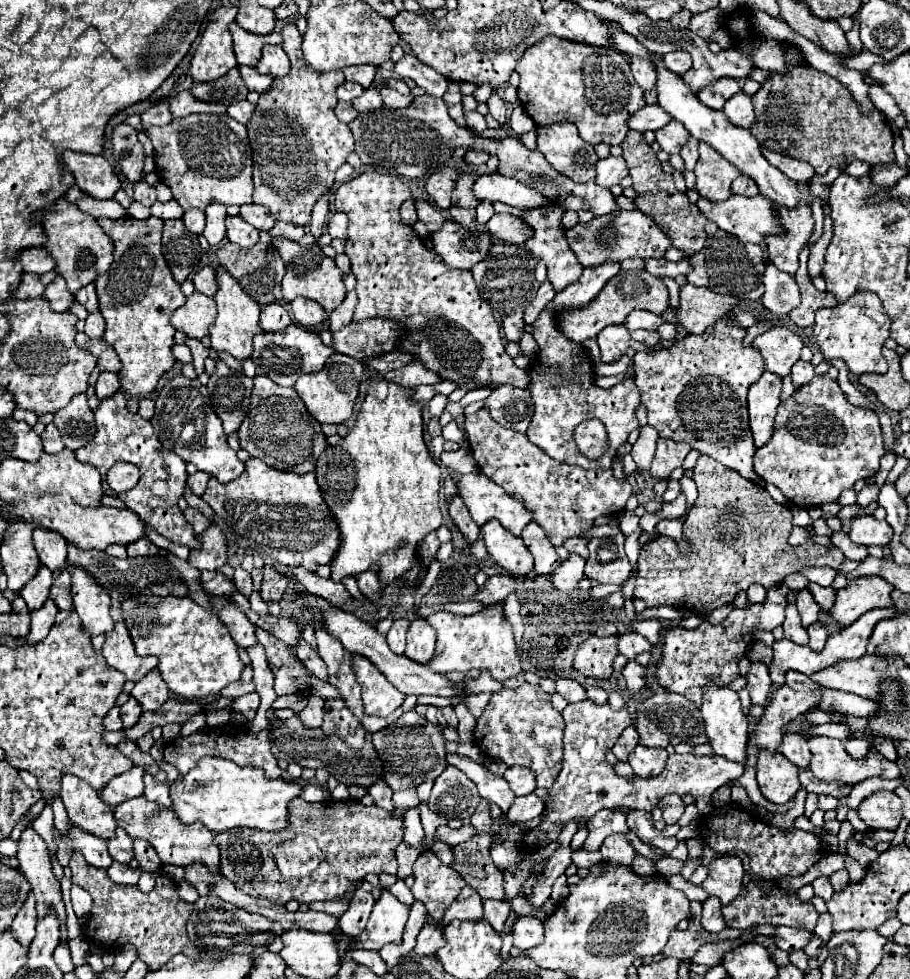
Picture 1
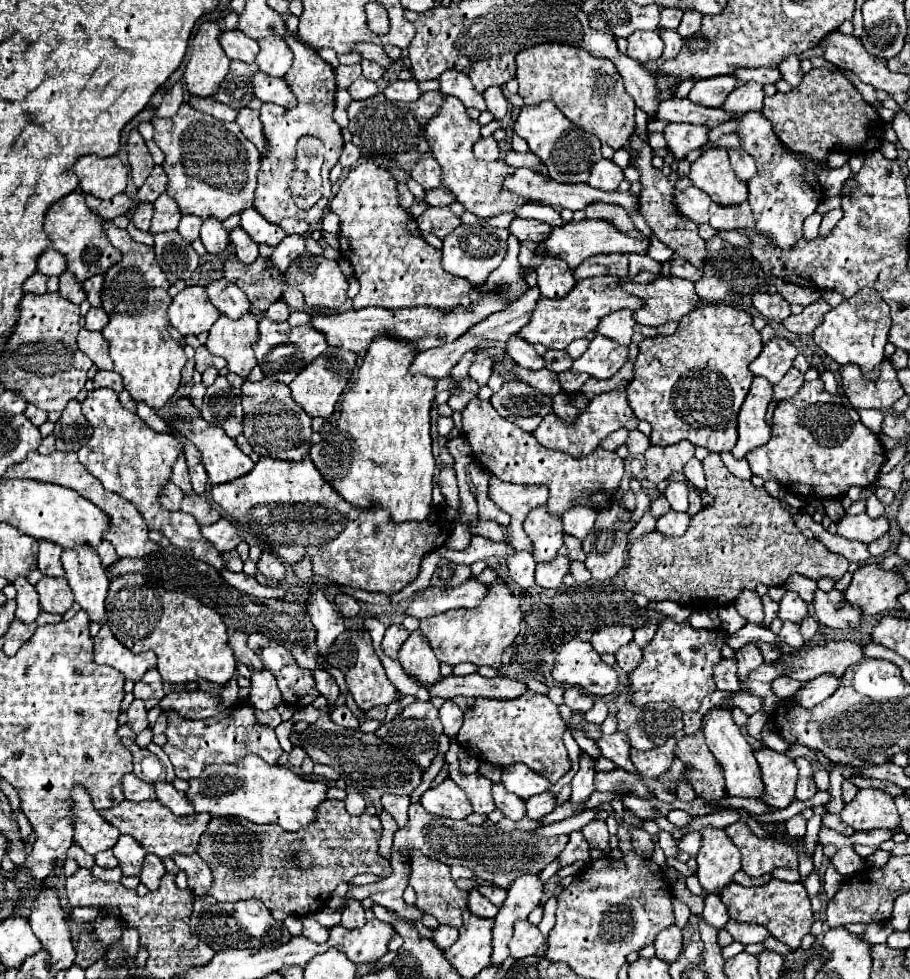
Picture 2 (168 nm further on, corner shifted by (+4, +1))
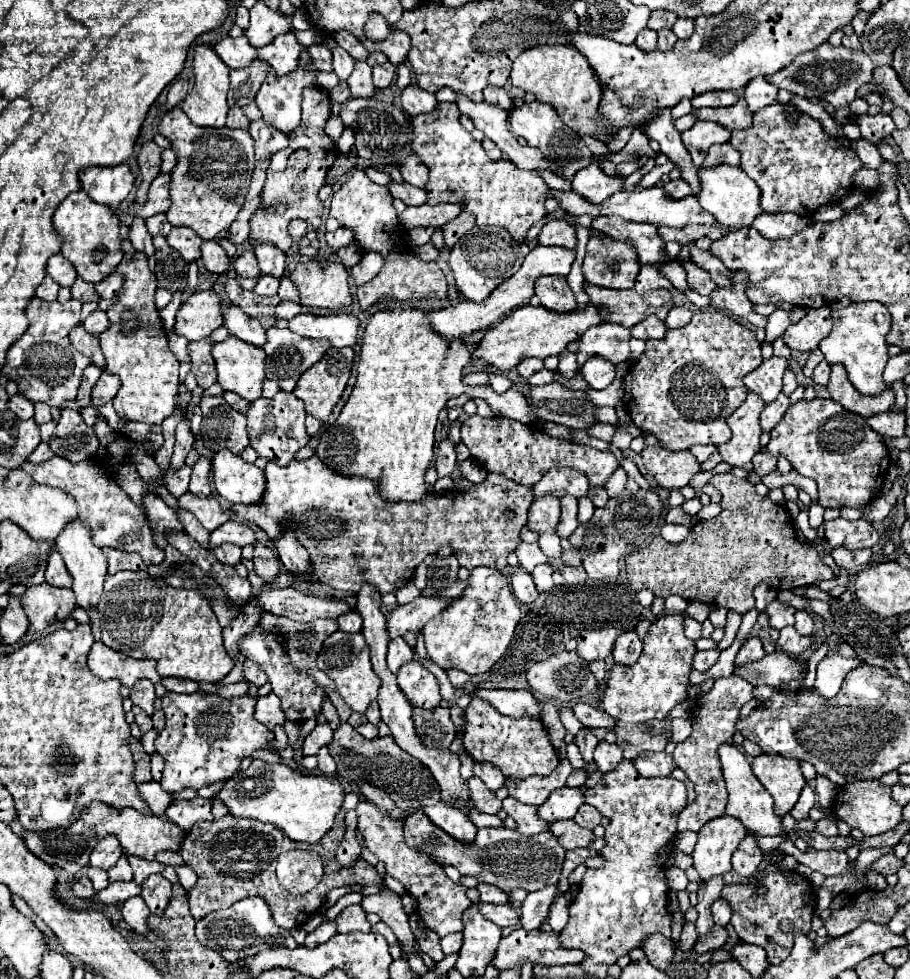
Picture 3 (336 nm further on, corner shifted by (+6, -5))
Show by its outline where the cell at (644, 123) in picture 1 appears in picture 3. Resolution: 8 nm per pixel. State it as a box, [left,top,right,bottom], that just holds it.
[695,98,753,130]

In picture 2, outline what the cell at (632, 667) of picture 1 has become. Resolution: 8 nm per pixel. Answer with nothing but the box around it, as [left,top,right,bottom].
[615,642,641,674]

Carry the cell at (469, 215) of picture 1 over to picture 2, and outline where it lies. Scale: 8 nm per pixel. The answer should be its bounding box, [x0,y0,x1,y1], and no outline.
[425,186,455,206]

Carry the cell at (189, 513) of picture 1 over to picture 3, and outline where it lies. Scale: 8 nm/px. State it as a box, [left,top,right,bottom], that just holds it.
[179,492,231,530]

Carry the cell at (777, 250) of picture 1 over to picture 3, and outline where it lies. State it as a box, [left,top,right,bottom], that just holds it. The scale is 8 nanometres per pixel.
[729,102,863,216]

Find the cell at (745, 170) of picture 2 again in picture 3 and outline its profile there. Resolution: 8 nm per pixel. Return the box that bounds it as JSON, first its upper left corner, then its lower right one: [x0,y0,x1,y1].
[701,144,739,168]

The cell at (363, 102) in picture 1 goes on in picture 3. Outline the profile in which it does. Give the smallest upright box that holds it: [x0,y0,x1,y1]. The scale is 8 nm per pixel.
[347,60,375,98]

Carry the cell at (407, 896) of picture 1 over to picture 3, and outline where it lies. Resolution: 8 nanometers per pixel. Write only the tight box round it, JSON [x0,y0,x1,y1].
[419,930,443,962]

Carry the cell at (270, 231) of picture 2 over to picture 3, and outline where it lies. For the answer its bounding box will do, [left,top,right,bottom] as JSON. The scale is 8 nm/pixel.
[253,244,285,278]

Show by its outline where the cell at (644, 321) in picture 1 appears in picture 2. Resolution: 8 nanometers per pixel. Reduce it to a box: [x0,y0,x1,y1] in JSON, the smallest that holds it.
[597,310,635,344]

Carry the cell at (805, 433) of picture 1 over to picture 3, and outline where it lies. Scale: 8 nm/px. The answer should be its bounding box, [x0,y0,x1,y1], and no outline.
[753,398,891,510]

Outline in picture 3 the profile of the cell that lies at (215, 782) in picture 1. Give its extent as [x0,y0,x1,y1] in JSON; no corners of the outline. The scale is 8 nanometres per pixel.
[217,760,345,842]

